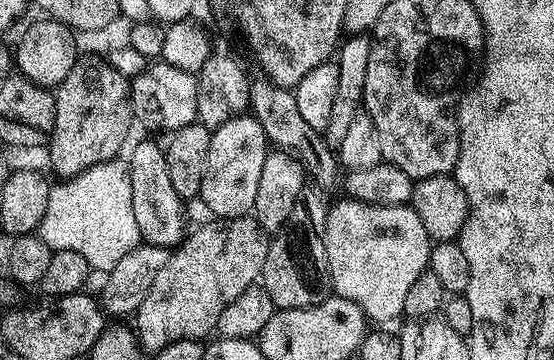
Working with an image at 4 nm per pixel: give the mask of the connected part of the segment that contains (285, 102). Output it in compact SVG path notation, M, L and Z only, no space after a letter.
M265 78L255 79L250 86L249 111L258 119L260 126L264 126L267 141L275 149L285 150L297 156L311 177L319 176L322 180L330 180L334 171L339 171L340 164L336 159L335 149L326 143L323 133L312 130L312 126L304 122L291 89L276 86Z

